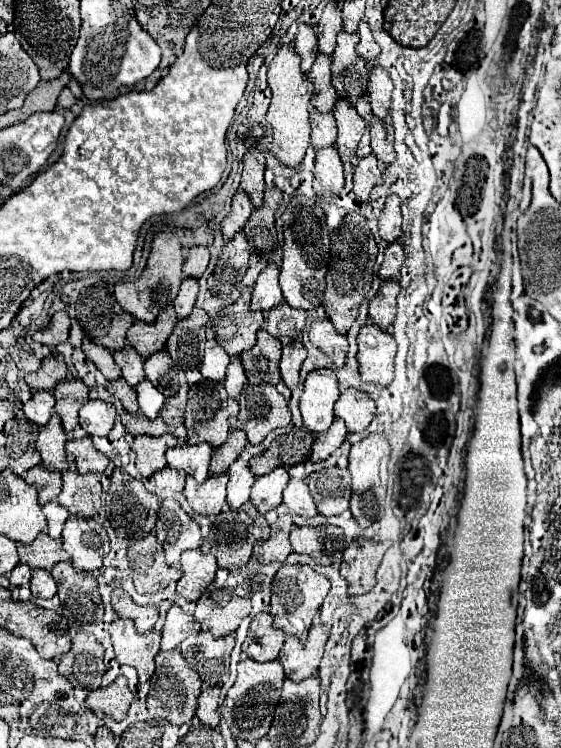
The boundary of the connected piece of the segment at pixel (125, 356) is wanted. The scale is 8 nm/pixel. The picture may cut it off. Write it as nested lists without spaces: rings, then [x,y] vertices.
[[[125,345],[125,349],[121,349],[119,353],[113,353],[113,359],[121,367],[123,379],[131,387],[135,387],[139,381],[145,379],[145,373],[143,373],[143,357],[133,347]]]

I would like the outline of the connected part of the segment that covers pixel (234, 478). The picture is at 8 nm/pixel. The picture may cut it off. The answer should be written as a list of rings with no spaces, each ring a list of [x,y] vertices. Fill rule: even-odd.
[[[239,457],[227,471],[229,483],[227,483],[227,505],[231,509],[239,509],[243,503],[249,501],[249,489],[255,481],[253,473],[249,471],[249,465],[243,457]]]

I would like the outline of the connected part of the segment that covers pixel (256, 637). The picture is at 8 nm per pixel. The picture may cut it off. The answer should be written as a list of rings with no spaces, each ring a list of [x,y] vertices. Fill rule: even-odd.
[[[259,613],[253,617],[249,625],[243,649],[251,659],[259,663],[269,663],[277,659],[283,643],[285,643],[285,633],[279,633],[277,629],[271,627],[271,615]]]

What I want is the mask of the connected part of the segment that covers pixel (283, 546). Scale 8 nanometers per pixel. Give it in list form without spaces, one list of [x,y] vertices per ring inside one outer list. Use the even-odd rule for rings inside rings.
[[[281,515],[277,519],[277,523],[271,525],[271,537],[255,547],[255,557],[261,565],[265,563],[285,563],[287,555],[291,553],[291,545],[289,545],[289,533],[291,533],[293,521],[291,515]]]

